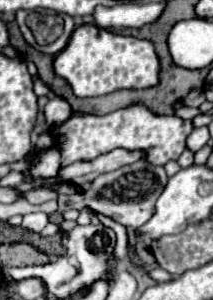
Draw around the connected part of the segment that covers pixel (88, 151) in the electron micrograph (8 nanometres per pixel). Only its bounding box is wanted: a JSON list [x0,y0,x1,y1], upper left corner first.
[51,105,193,165]

